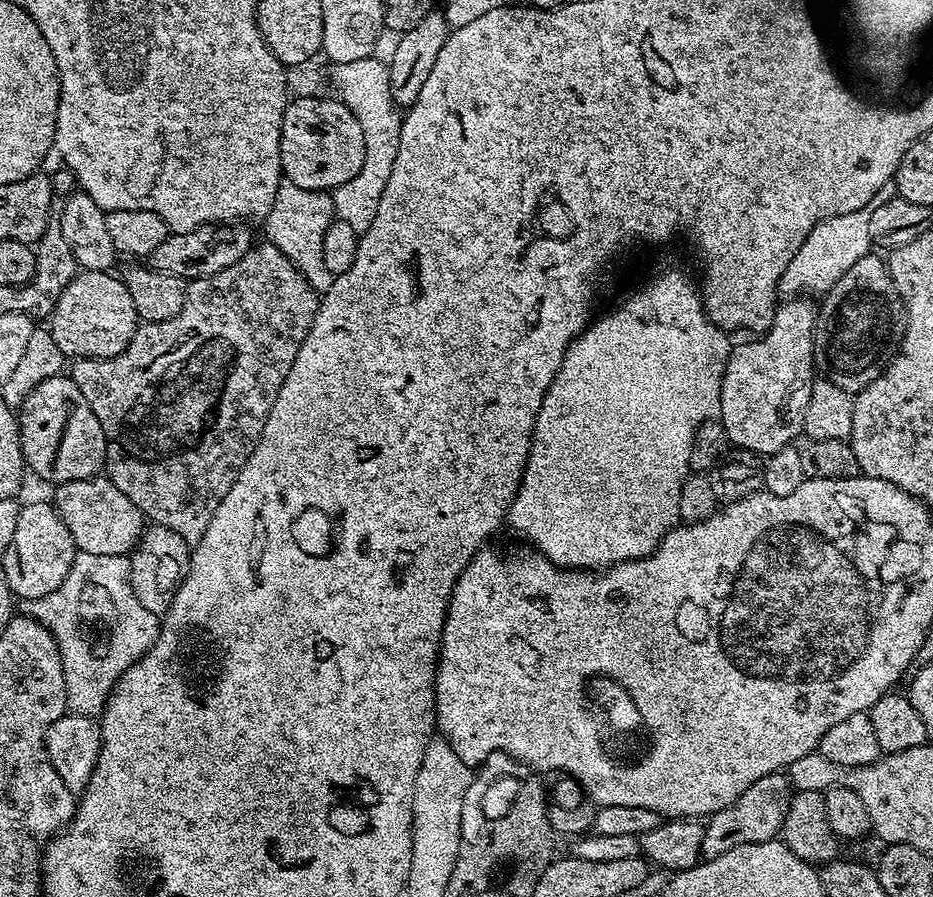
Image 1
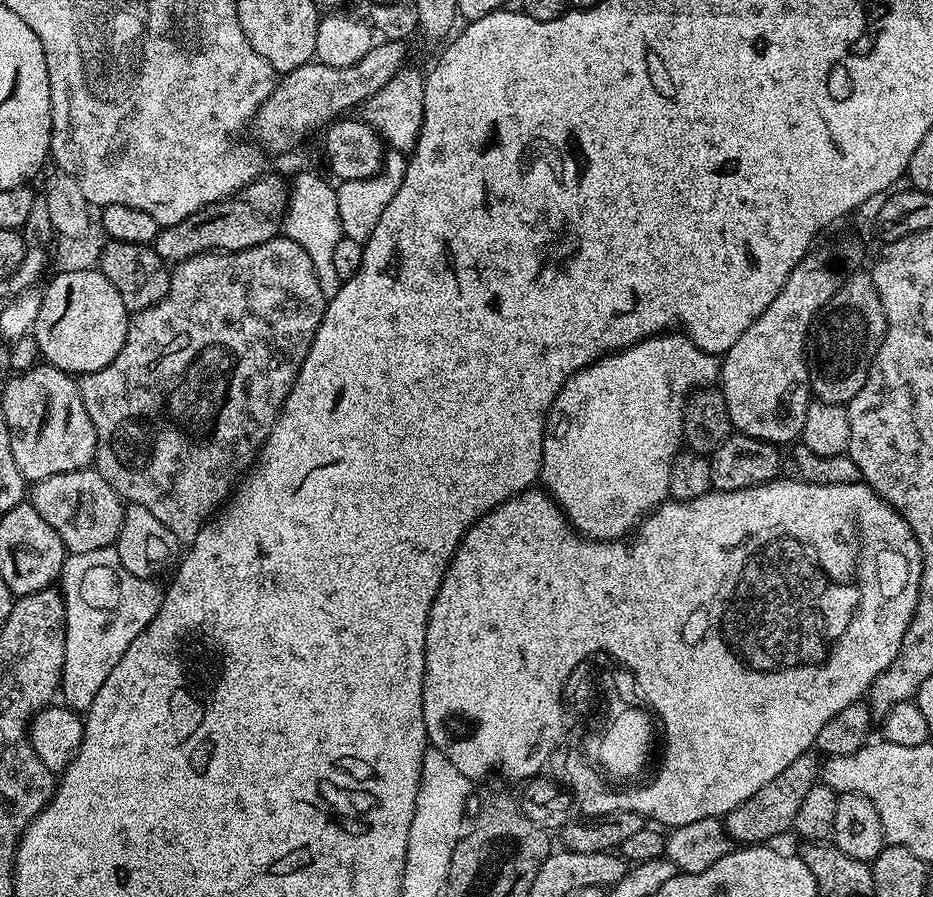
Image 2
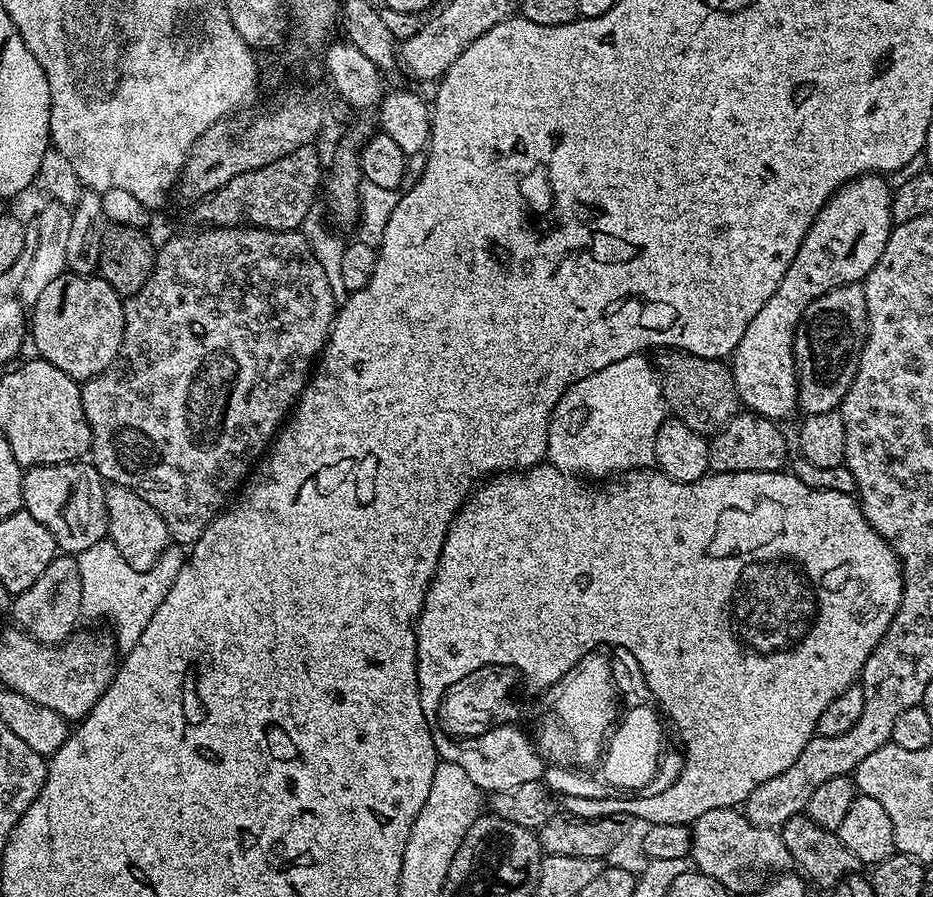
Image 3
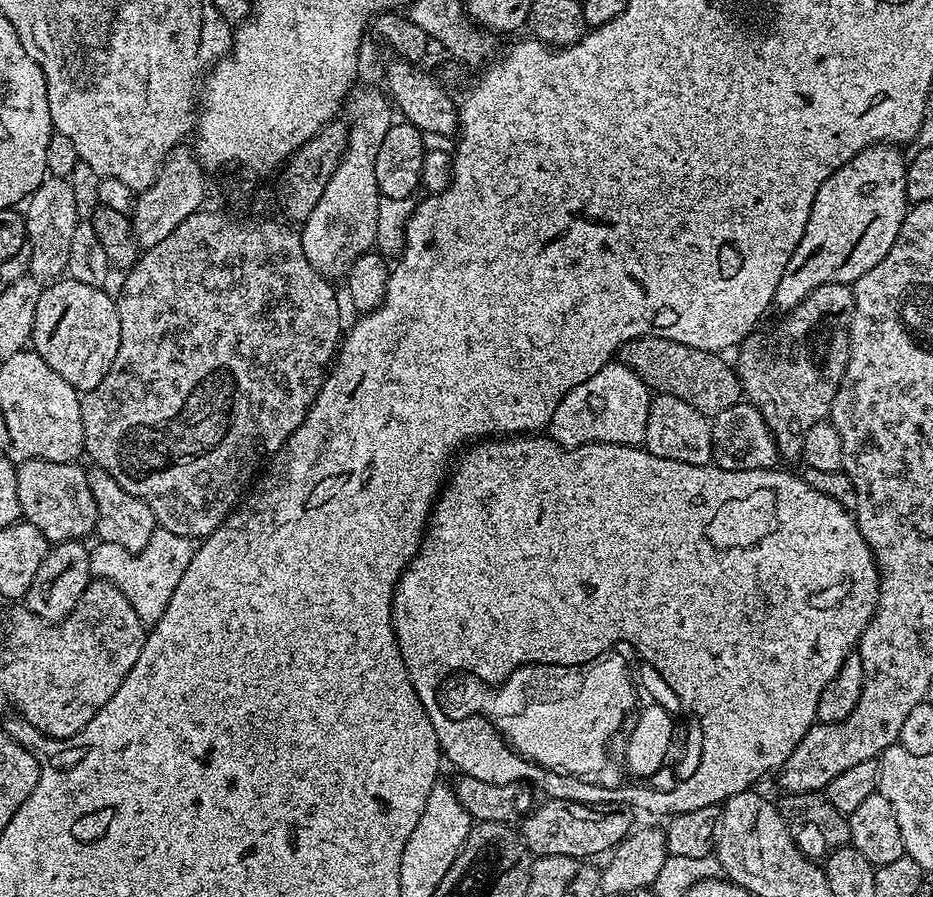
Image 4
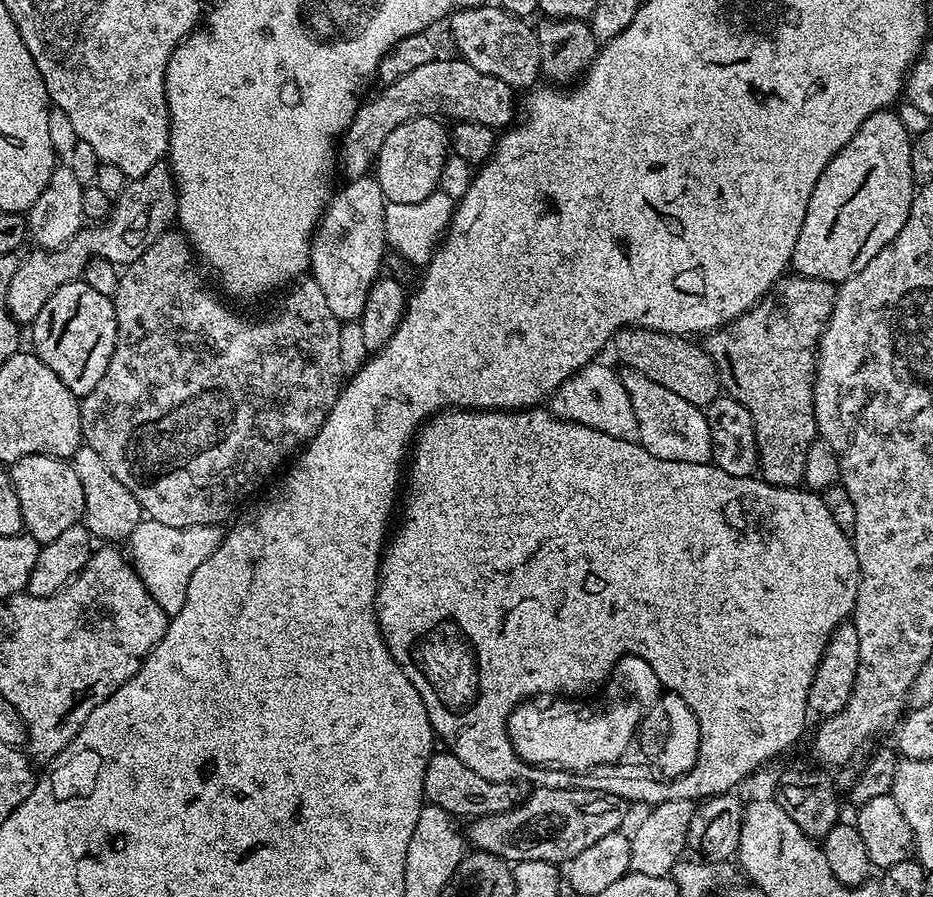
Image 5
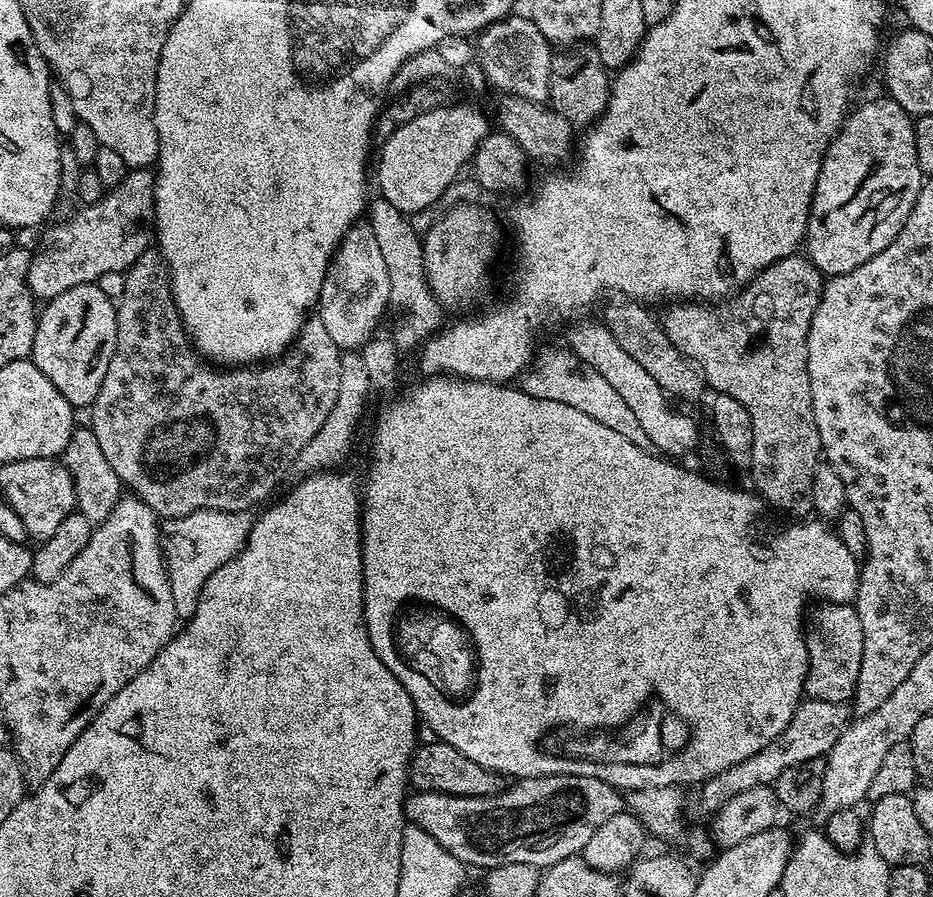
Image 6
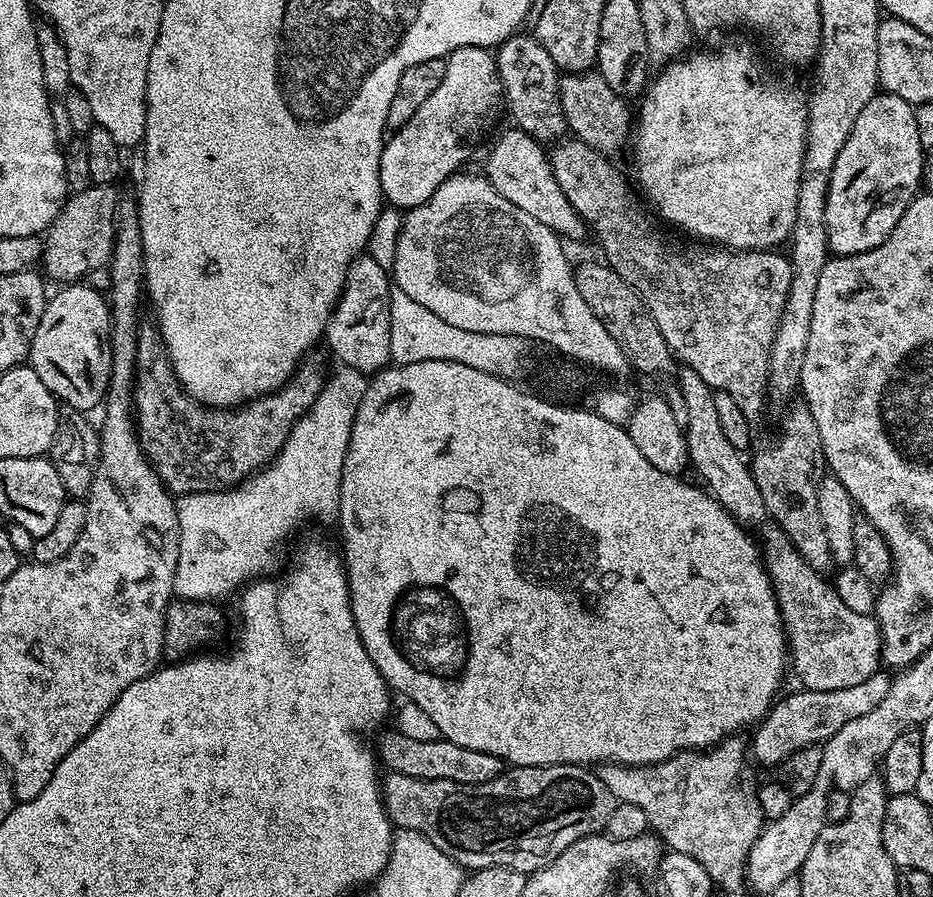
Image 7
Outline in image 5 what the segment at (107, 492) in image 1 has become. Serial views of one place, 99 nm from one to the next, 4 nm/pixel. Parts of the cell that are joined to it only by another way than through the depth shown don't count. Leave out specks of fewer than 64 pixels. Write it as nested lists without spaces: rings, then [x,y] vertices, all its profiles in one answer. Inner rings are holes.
[[[27,456],[11,461],[10,471],[14,490],[18,490],[25,529],[40,545],[54,542],[58,534],[83,521],[82,482],[78,482],[78,474],[74,474],[67,459],[58,456]]]

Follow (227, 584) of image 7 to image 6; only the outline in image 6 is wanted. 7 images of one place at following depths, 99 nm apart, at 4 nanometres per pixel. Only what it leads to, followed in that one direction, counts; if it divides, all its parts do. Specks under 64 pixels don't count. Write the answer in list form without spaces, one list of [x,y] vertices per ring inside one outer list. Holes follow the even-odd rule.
[[[348,350],[343,353],[344,361],[342,362],[342,382],[338,386],[338,402],[334,402],[334,410],[330,410],[330,416],[326,418],[326,422],[322,422],[322,430],[318,430],[318,434],[314,434],[314,438],[310,438],[310,442],[306,442],[306,446],[300,452],[298,461],[299,467],[308,469],[304,470],[332,470],[340,464],[352,452],[352,439],[356,436],[356,427],[360,424],[360,415],[364,412],[364,402],[368,398],[368,391],[372,388],[372,376],[368,373],[368,364],[360,357],[361,353],[356,350]],[[198,510],[182,518],[163,521],[164,567],[168,569],[168,576],[172,580],[174,610],[181,621],[186,622],[194,614],[206,578],[210,578],[218,566],[230,562],[230,558],[242,551],[252,529],[252,522],[253,517],[248,512],[226,510]]]

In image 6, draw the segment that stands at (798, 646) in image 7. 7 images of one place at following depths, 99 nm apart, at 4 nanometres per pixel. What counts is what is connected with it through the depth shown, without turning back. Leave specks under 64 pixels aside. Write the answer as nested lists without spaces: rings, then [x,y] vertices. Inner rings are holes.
[[[820,602],[815,606],[816,609],[813,607],[807,613],[804,624],[808,651],[804,691],[813,700],[843,704],[855,697],[858,670],[862,670],[862,622],[858,622],[858,614],[852,604]]]

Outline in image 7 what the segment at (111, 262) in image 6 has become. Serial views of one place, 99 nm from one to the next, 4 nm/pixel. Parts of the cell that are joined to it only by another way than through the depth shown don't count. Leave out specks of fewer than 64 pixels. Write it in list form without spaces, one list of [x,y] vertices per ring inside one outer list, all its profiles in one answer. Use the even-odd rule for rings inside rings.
[[[93,184],[91,188],[71,193],[65,200],[44,240],[42,272],[49,281],[83,281],[92,272],[101,271],[111,260],[116,237],[116,210],[122,199],[116,190],[110,184]]]

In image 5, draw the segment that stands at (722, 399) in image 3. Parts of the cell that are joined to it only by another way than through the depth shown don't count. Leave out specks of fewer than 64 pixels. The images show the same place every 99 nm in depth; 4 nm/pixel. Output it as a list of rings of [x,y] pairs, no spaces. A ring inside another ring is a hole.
[[[629,326],[616,331],[610,344],[613,349],[616,347],[625,369],[646,374],[646,378],[654,378],[658,386],[674,390],[674,394],[686,398],[686,402],[707,406],[714,397],[721,395],[722,385],[718,370],[708,351],[695,339],[671,336],[669,332],[659,332],[650,328]]]

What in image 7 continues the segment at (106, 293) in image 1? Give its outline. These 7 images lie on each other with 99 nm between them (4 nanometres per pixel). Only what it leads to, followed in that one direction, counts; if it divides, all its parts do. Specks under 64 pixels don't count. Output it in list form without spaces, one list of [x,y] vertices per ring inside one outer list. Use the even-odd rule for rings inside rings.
[[[72,282],[61,287],[57,296],[49,299],[44,307],[42,318],[38,322],[38,330],[34,330],[32,349],[28,352],[30,366],[42,378],[42,386],[50,390],[61,405],[69,404],[80,412],[91,413],[91,408],[103,401],[112,373],[112,351],[110,338],[112,337],[112,313],[108,310],[105,293],[96,292],[84,282]]]

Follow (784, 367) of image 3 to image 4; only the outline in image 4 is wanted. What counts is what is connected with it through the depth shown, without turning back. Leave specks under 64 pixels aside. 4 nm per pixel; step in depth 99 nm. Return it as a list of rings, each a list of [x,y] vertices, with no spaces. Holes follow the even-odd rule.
[[[872,144],[864,148],[846,166],[834,170],[826,182],[814,194],[814,206],[810,210],[810,222],[806,222],[806,234],[802,234],[802,242],[798,242],[798,250],[790,254],[790,262],[786,262],[786,270],[782,270],[782,282],[778,282],[778,290],[772,299],[773,305],[780,310],[790,310],[801,303],[818,286],[823,284],[853,285],[866,270],[878,266],[882,258],[894,246],[894,238],[898,238],[898,230],[902,230],[904,215],[908,213],[910,201],[906,194],[906,156],[895,144]]]

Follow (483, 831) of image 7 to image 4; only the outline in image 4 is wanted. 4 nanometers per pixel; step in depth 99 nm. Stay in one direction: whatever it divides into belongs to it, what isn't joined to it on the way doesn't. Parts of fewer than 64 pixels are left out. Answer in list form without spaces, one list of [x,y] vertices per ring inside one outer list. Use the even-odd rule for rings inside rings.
[[[545,799],[545,804],[533,807],[519,825],[520,839],[523,840],[533,857],[546,854],[566,854],[583,858],[596,856],[599,852],[611,853],[633,831],[631,804],[579,804],[573,800]]]

